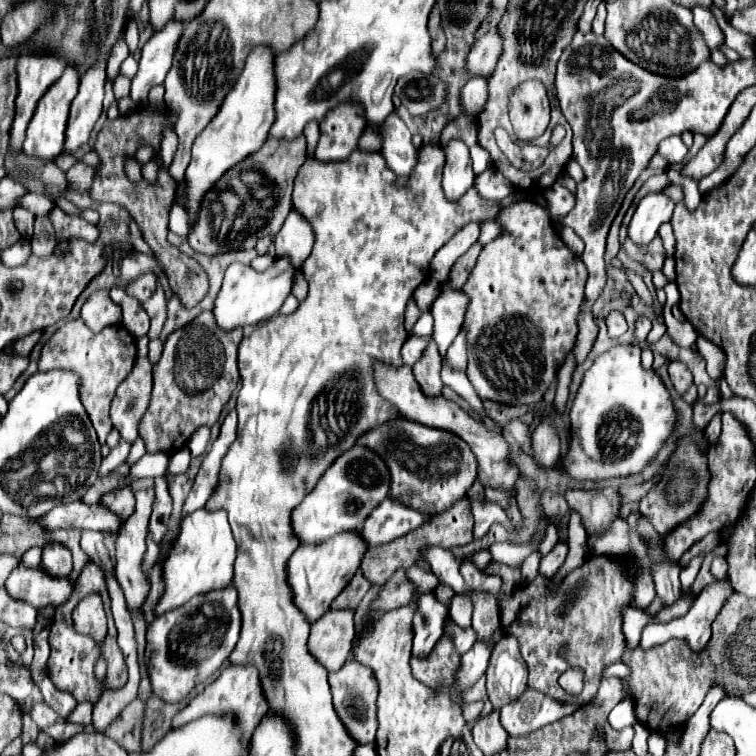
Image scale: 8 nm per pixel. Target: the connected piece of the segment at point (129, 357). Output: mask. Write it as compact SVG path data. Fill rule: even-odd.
M74 319L66 325L62 325L42 347L38 369L72 369L74 373L80 373L82 377L82 401L84 407L92 419L92 425L96 429L98 441L106 443L108 433L112 431L108 409L110 401L116 393L116 387L128 377L132 371L132 365L136 361L136 339L122 327L112 325L106 327L102 333L92 333L82 319Z

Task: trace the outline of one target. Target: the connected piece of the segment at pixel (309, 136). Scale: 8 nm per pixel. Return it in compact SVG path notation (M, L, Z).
M308 121L306 127L304 127L304 135L306 135L306 141L308 141L308 153L312 155L312 149L316 147L316 141L318 141L318 123Z

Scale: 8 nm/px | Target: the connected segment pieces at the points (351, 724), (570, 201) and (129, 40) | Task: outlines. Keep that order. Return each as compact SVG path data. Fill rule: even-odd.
M352 659L352 661L346 661L340 671L328 673L328 683L332 689L336 713L340 715L344 725L348 725L348 731L352 733L352 737L356 737L360 743L374 743L376 729L378 729L378 719L376 719L378 683L372 669Z
M554 183L552 187L548 187L544 193L542 193L544 201L546 201L546 207L548 207L548 213L550 213L550 219L554 221L554 225L560 223L560 219L572 209L574 205L574 195L564 189L560 183Z
M132 19L124 31L124 39L126 39L126 45L130 49L130 55L134 55L136 47L138 47L138 29L136 29L136 21Z

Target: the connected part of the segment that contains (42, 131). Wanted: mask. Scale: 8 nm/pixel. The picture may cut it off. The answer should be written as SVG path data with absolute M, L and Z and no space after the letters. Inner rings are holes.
M68 65L64 75L44 93L44 97L38 101L38 107L34 111L34 117L28 125L26 131L26 141L24 141L24 153L30 157L38 157L42 161L52 161L64 151L64 141L66 141L66 123L68 123L68 113L70 113L70 103L78 93L80 77L76 71L76 65Z

